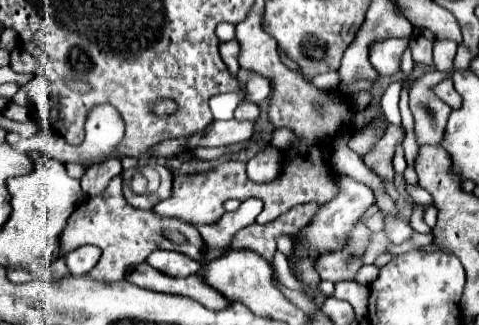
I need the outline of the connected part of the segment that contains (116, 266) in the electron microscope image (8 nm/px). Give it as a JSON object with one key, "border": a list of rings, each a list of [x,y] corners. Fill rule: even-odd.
{"border":[[[115,177],[109,187],[101,193],[101,197],[95,199],[83,199],[69,217],[69,223],[65,225],[65,231],[61,233],[61,255],[67,255],[73,251],[73,247],[79,245],[95,245],[101,249],[101,259],[89,273],[97,281],[119,281],[125,277],[125,271],[137,263],[143,263],[155,249],[167,249],[167,251],[179,251],[183,255],[189,255],[195,261],[203,259],[203,241],[195,225],[189,225],[185,221],[177,219],[165,219],[157,217],[153,211],[141,211],[133,209],[125,203],[123,191],[121,191],[121,177]],[[165,231],[179,231],[185,241],[173,243]]]}

